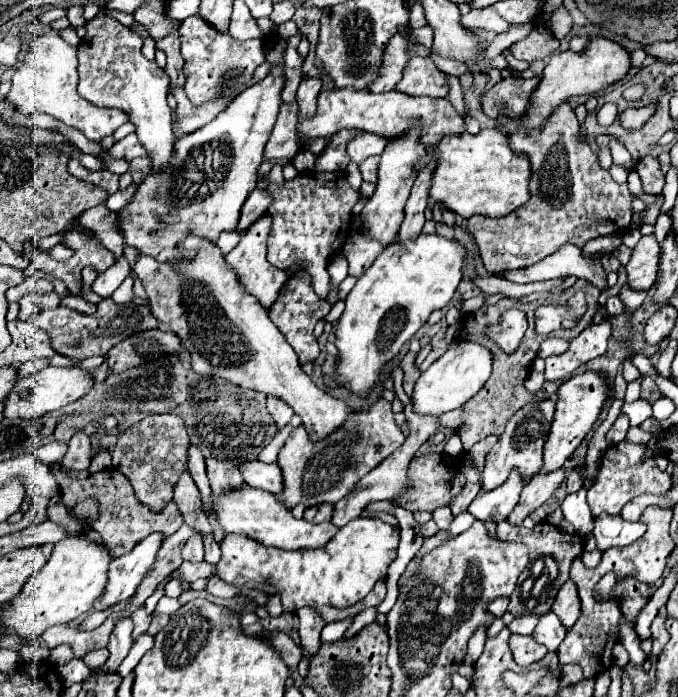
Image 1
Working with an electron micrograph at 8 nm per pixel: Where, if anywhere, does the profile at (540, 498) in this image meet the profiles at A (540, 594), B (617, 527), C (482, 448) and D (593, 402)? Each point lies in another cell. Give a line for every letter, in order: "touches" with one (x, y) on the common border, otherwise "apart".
A: touches (512, 524)
B: apart
C: apart
D: touches (551, 472)

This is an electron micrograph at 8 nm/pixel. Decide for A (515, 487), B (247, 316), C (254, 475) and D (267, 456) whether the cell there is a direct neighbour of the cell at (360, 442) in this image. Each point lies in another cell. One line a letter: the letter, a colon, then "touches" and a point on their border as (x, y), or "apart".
A: apart
B: touches (328, 434)
C: touches (282, 477)
D: touches (285, 442)

